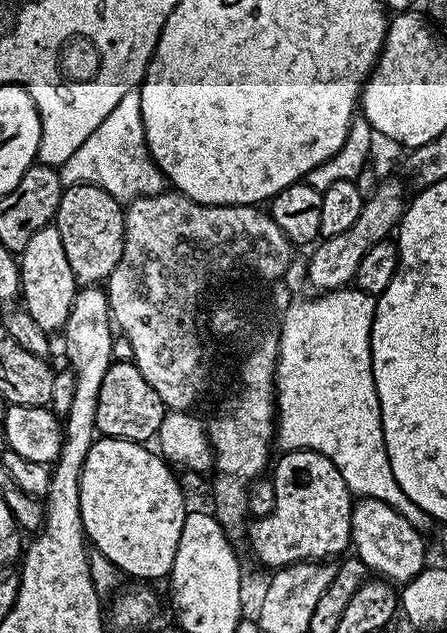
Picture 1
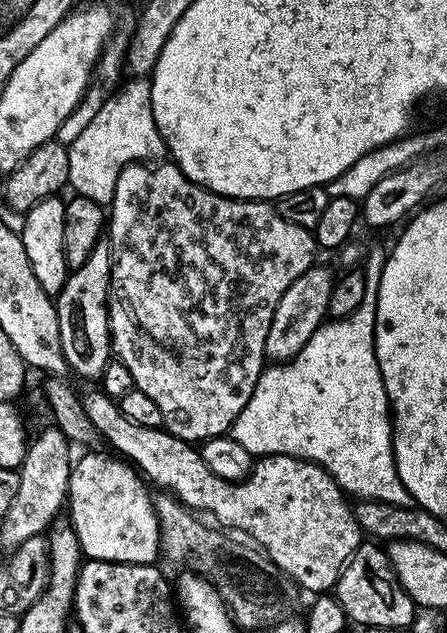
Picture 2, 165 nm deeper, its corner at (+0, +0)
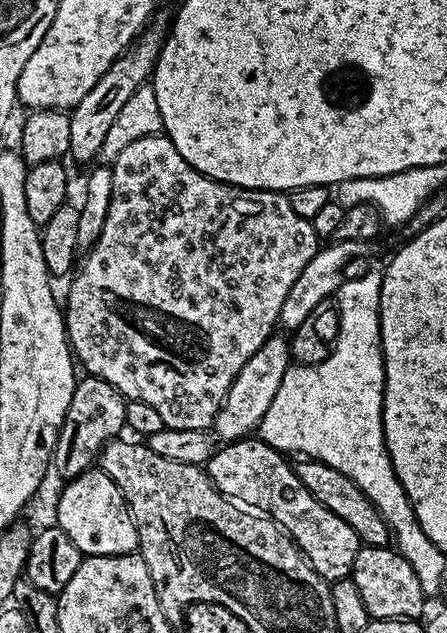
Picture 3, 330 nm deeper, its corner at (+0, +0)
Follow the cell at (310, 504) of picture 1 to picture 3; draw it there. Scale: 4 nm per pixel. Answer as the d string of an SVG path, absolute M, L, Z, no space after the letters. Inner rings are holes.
M259 438L233 440L220 447L213 451L206 465L214 487L229 500L269 516L280 525L323 580L345 579L351 573L354 558L362 547L358 534L354 534L342 518L330 514L330 510L326 510L326 506L322 506L322 502L318 502L306 486L302 486L295 467L291 463L288 465L281 453Z

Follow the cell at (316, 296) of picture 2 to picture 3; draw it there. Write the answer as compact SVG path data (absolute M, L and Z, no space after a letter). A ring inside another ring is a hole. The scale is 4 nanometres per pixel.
M279 334L269 336L266 343L246 362L246 366L242 366L226 398L220 403L214 421L214 432L219 439L221 436L221 441L243 440L259 429L262 418L266 410L270 410L270 402L274 402L274 394L278 394L278 386L282 386L282 378L292 363L291 343L285 337L283 340Z

